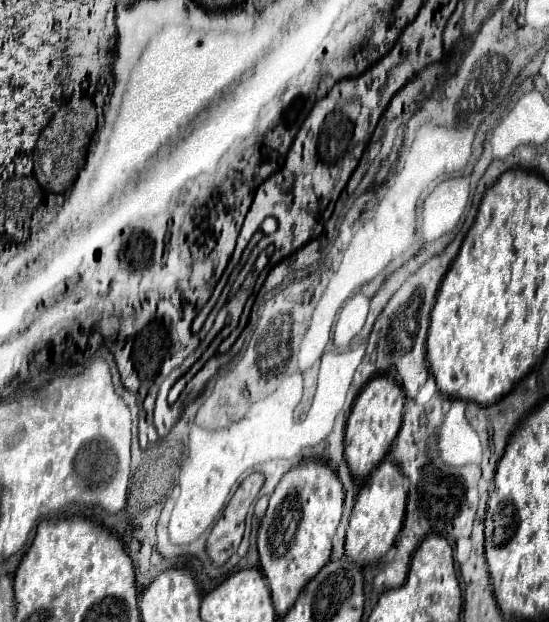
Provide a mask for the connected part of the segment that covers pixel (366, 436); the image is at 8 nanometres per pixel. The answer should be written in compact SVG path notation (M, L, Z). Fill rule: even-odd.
M390 375L372 377L356 397L352 413L346 423L346 439L344 439L346 463L354 477L368 477L372 469L376 469L378 463L384 459L384 455L390 451L390 445L402 425L404 401L406 395L402 385Z

